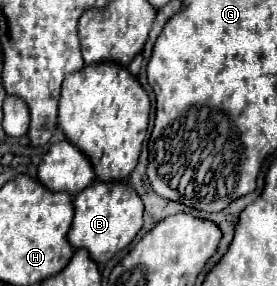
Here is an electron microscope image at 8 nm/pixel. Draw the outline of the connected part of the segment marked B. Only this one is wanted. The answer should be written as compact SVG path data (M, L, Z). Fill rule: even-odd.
M96 180L74 198L74 224L68 240L74 248L86 248L96 264L106 264L120 250L124 250L140 232L144 218L144 202L140 194L124 182Z

